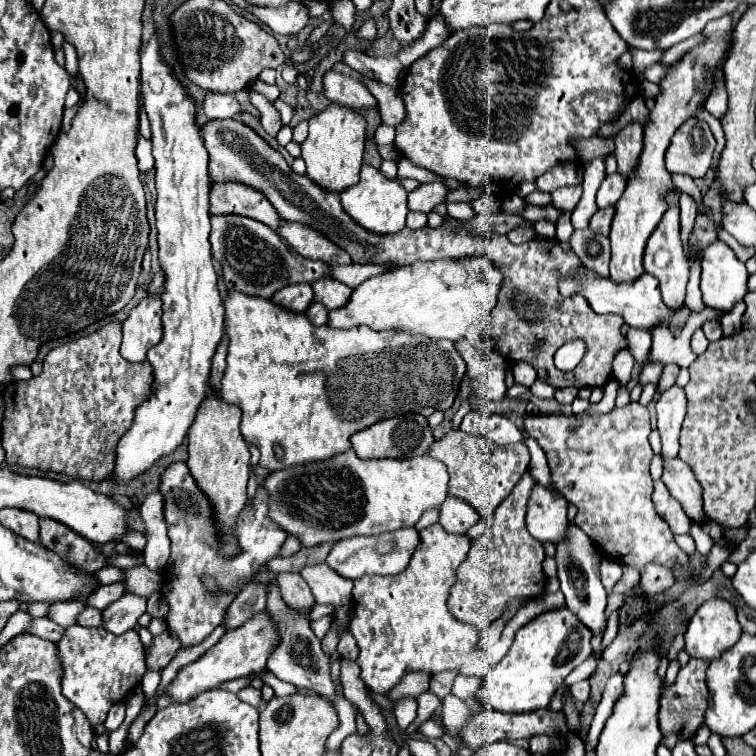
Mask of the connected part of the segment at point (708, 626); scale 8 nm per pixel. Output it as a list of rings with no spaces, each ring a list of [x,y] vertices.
[[[712,598],[704,602],[690,618],[684,634],[684,650],[692,658],[720,658],[740,640],[742,628],[734,606],[728,600]]]

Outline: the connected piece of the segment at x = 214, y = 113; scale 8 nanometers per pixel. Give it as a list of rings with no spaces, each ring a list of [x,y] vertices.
[[[206,92],[202,110],[208,118],[234,118],[240,112],[240,106],[232,94],[220,94],[220,92]]]

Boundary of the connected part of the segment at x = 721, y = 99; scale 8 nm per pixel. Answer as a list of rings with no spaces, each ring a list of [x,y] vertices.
[[[721,69],[718,70],[717,80],[712,94],[708,96],[708,100],[706,100],[704,106],[706,106],[706,110],[708,110],[710,114],[714,114],[716,118],[720,118],[720,116],[724,114],[724,110],[726,110],[726,86],[724,83],[723,71]]]

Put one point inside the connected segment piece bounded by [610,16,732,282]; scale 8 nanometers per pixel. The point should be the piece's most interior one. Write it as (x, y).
(642, 205)

